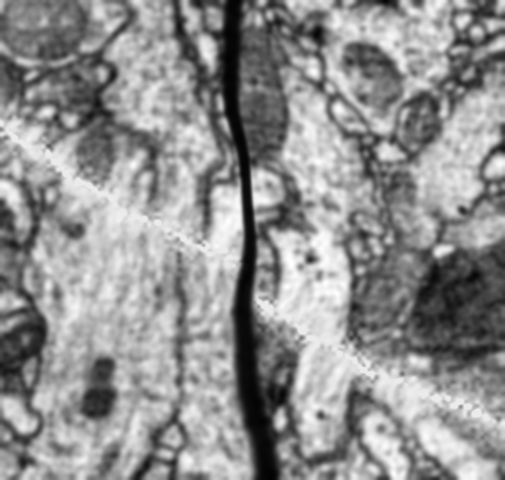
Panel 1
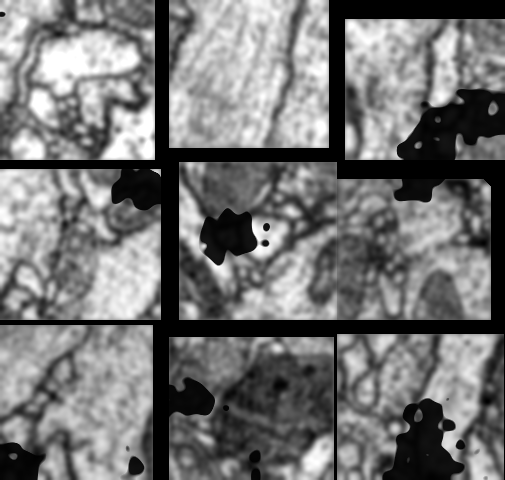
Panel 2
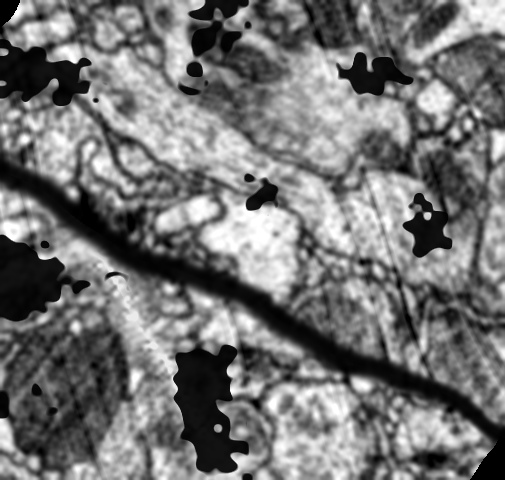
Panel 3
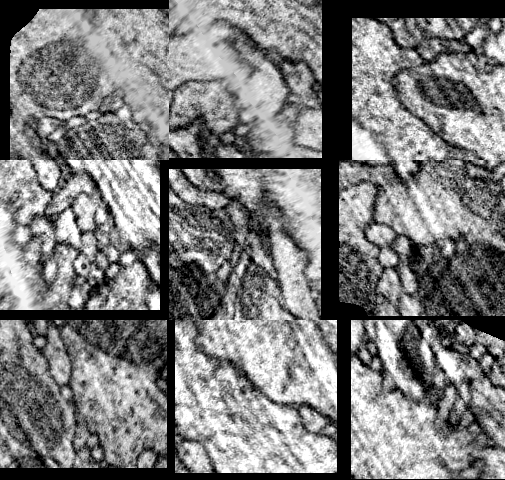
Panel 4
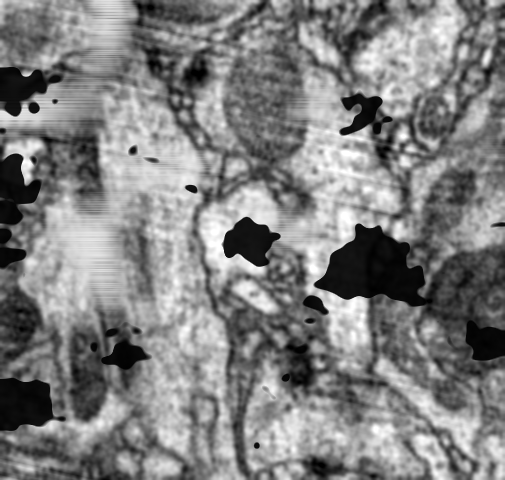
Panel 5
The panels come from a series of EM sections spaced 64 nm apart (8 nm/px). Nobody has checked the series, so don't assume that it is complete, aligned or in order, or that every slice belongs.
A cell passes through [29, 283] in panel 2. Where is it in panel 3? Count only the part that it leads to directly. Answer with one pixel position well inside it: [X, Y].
[185, 326]

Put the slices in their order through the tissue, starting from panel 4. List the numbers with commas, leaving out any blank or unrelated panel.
4, 2, 1, 3, 5

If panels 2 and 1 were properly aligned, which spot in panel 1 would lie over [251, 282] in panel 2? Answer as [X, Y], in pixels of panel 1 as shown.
[48, 197]

